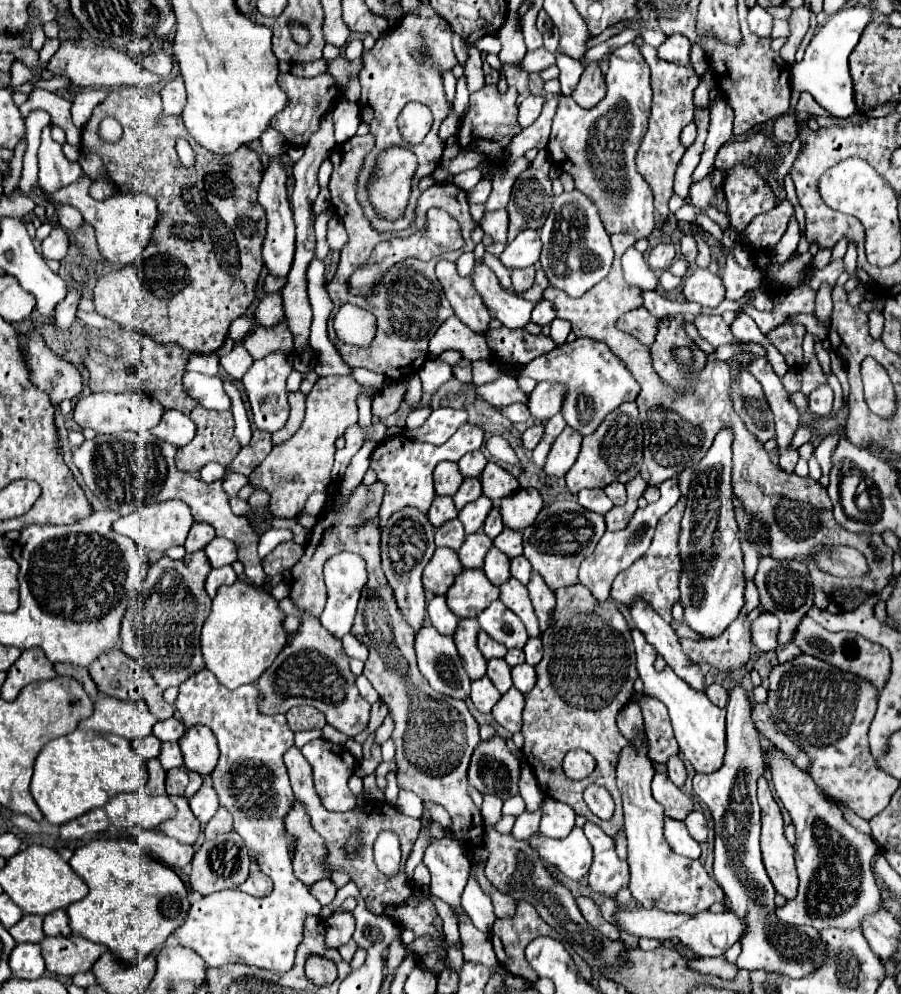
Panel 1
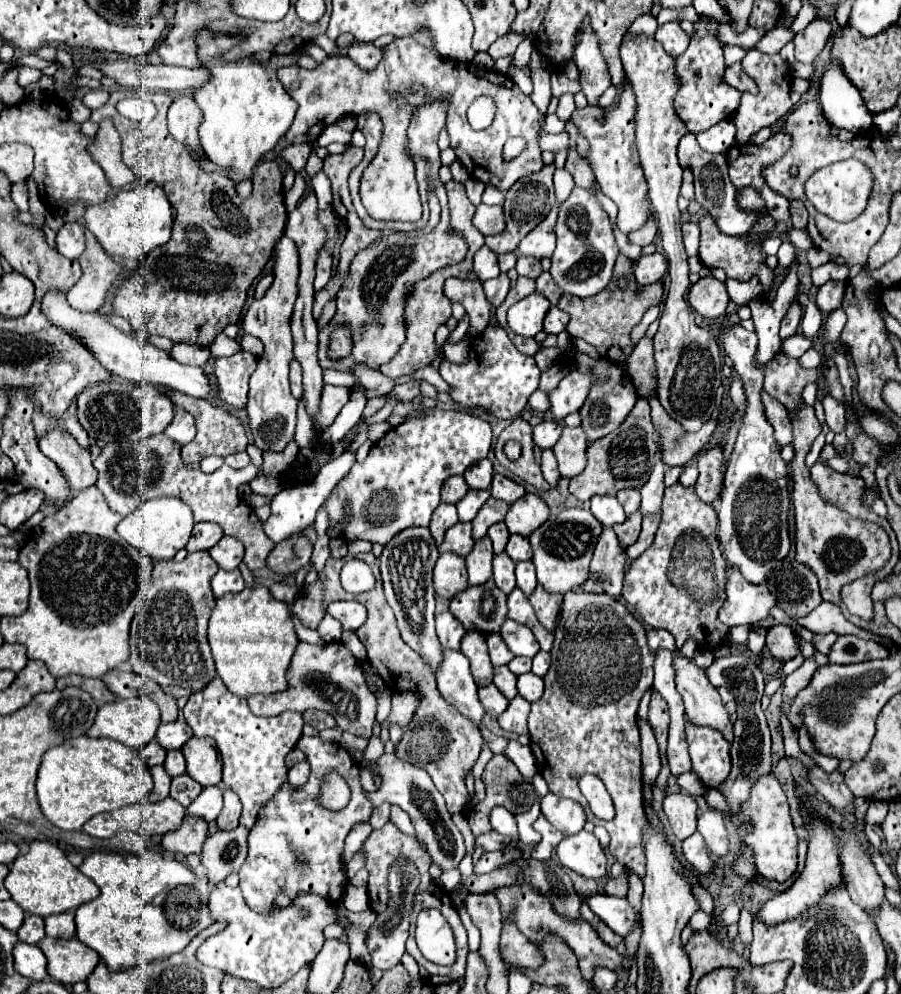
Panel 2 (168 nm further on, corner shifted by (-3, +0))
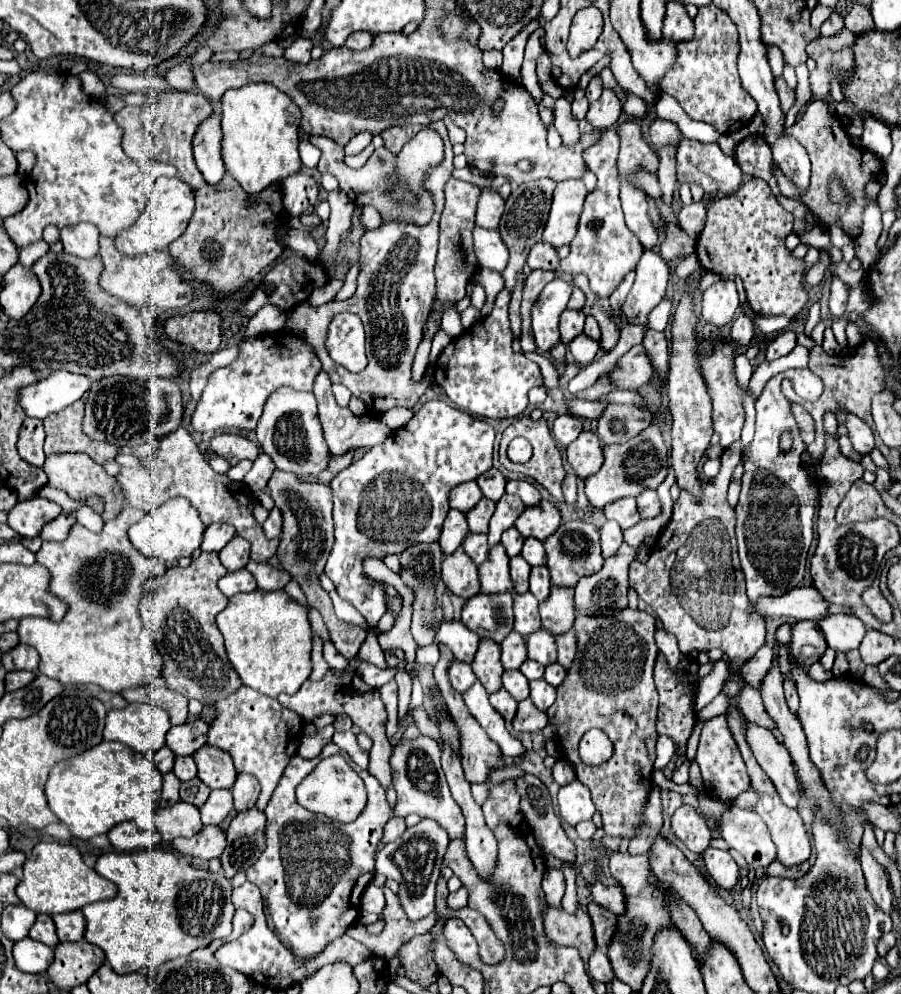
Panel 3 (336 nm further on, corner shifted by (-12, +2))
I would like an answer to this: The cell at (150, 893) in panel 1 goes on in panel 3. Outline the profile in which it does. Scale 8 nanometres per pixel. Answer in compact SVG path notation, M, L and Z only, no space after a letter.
M163 850L103 854L97 860L95 870L103 878L117 884L119 892L113 900L95 902L81 910L85 916L85 940L99 946L105 952L107 962L117 974L155 973L161 964L175 960L179 956L189 956L197 948L205 948L213 940L227 938L231 934L231 920L235 914L235 906L231 902L233 886L223 876L223 872L211 874L209 870L197 870L187 860Z

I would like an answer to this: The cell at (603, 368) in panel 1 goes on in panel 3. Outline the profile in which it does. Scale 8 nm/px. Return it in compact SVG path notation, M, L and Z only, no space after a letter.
M609 404L597 422L597 434L603 444L623 444L635 438L651 424L653 414L645 408L627 404Z

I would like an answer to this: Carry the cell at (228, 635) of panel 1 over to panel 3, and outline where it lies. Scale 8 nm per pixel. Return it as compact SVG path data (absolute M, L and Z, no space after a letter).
M283 590L237 594L229 606L217 616L217 626L225 638L225 648L241 682L263 696L277 698L279 694L293 694L309 678L313 630L307 606L289 598Z

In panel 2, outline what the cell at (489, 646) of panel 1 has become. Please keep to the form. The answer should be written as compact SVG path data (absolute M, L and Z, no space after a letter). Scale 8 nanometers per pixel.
M488 634L486 636L486 644L488 644L488 652L490 652L490 660L492 666L502 666L508 664L514 656L510 654L508 646L504 644L504 640L498 634Z

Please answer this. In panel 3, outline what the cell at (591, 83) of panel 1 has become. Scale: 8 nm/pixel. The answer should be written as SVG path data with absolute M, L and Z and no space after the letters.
M629 94L629 102L625 102L625 106L623 106L623 112L625 112L629 118L643 120L643 118L647 118L647 114L649 114L649 108L647 108L647 104L645 104L641 98L637 98L637 96Z

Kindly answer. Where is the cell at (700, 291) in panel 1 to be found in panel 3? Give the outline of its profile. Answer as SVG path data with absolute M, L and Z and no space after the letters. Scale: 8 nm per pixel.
M719 280L703 294L703 318L715 326L725 326L733 320L739 306L739 296L733 280Z

